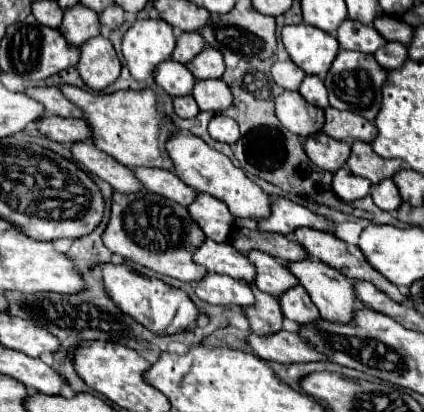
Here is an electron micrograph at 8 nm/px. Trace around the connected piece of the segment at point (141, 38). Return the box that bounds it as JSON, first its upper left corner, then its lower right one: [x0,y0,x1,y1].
[122,19,176,83]

